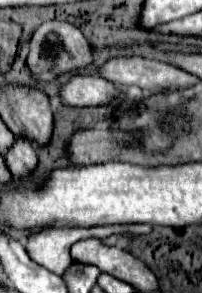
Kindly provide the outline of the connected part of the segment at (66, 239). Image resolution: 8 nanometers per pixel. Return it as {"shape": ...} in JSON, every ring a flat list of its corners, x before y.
{"shape":[[130,224,130,226,106,226,106,228,60,228,60,230,40,230,38,234,28,238,28,254,34,262,44,266,46,270,64,276,68,266,72,264,70,246,84,238,104,238,116,232,132,232,132,234,148,234,148,224]]}

